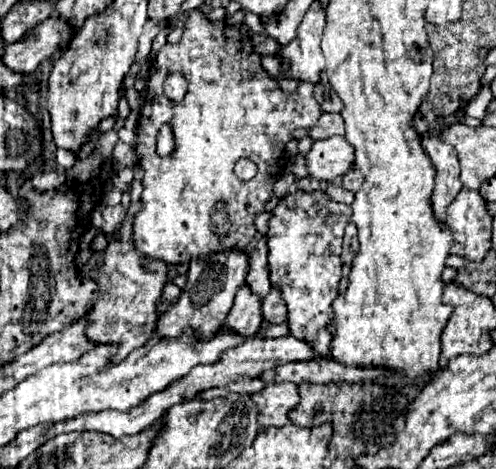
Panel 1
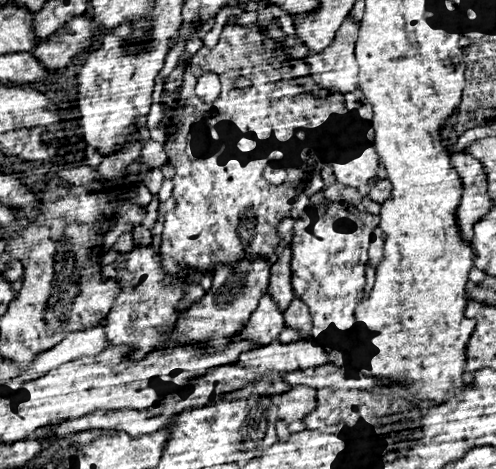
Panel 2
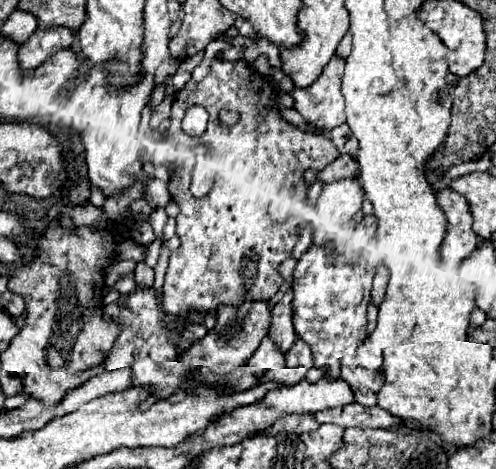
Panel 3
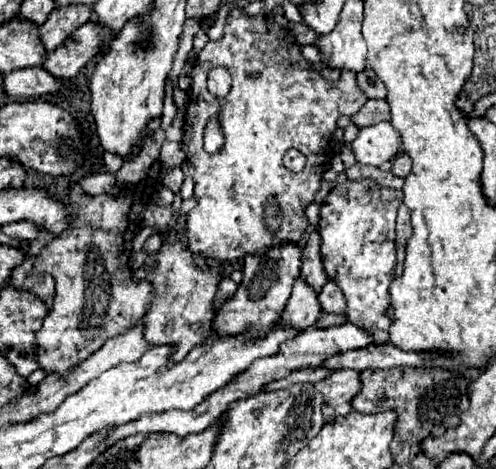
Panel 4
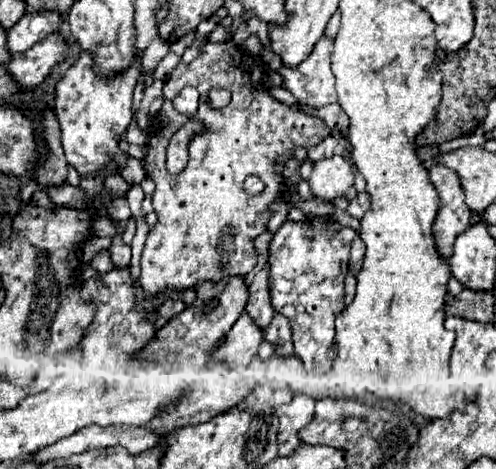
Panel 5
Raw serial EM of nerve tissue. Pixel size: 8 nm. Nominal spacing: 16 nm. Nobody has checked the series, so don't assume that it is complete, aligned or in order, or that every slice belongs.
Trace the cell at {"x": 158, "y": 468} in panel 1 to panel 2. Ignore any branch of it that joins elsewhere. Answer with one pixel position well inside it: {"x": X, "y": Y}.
{"x": 207, "y": 445}

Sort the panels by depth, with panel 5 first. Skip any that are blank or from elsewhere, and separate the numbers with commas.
5, 3, 2, 4, 1

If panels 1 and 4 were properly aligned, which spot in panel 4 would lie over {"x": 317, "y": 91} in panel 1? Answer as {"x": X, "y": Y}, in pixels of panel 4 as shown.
{"x": 361, "y": 78}

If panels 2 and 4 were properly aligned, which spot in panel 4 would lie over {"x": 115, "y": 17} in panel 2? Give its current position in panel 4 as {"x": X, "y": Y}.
{"x": 119, "y": 23}

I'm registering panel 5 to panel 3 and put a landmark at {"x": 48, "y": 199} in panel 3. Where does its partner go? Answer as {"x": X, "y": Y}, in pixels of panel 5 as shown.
{"x": 24, "y": 177}

